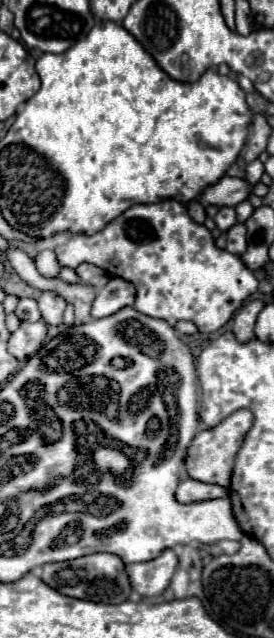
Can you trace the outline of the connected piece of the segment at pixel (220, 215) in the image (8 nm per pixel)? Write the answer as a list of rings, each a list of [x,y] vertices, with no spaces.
[[[221,207],[221,209],[217,211],[217,215],[213,217],[213,221],[215,221],[217,229],[227,231],[229,227],[233,227],[233,225],[237,223],[237,219],[235,219],[235,209],[233,209],[233,207]]]

